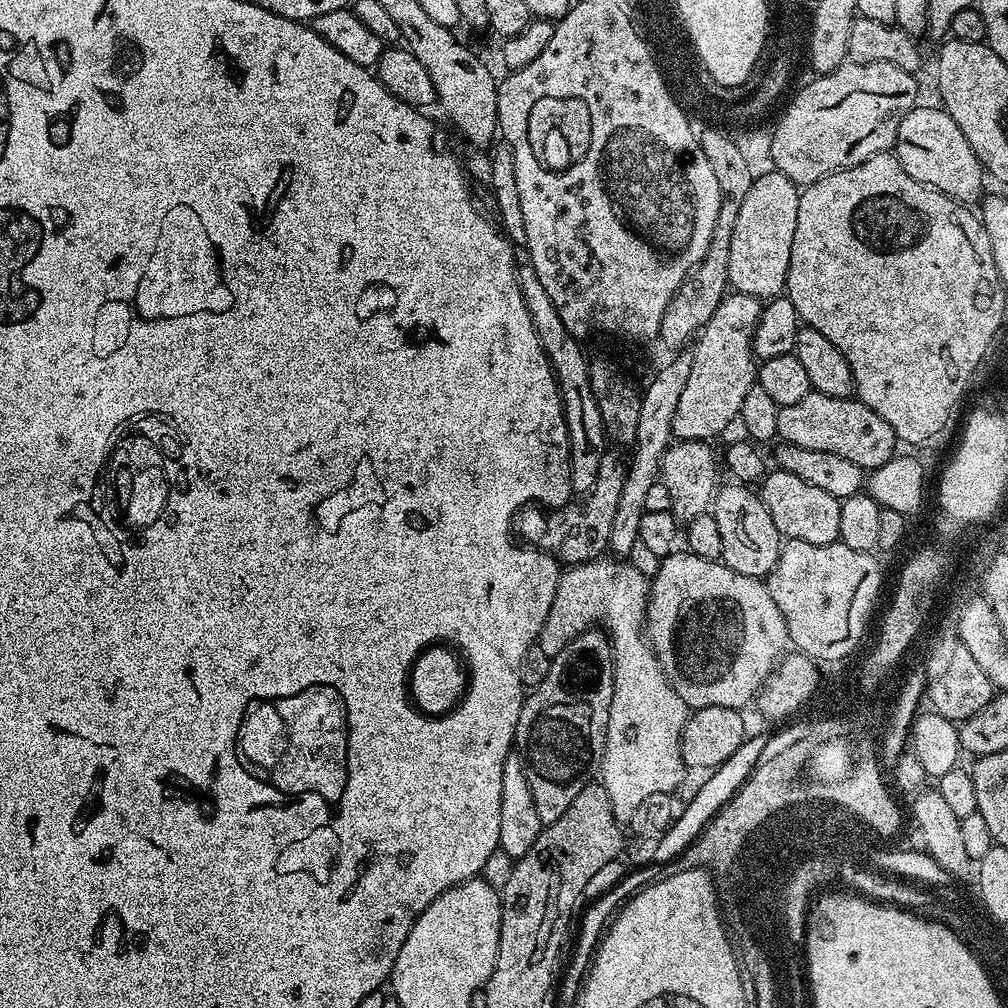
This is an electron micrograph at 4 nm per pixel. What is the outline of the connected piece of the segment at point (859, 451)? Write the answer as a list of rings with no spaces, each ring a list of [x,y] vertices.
[[[812,391],[802,398],[802,402],[794,402],[794,406],[786,406],[778,414],[778,437],[785,445],[802,446],[806,450],[826,450],[826,454],[839,454],[842,458],[850,458],[858,467],[871,470],[880,467],[881,463],[892,459],[898,452],[898,441],[890,422],[878,418],[870,406],[866,406],[855,398],[830,398],[821,392]]]

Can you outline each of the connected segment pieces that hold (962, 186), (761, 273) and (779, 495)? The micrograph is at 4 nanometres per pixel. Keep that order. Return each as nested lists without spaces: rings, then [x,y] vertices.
[[[917,106],[909,110],[906,118],[902,118],[894,145],[896,161],[902,170],[906,170],[906,174],[910,174],[910,178],[914,178],[914,182],[922,182],[952,200],[979,201],[986,181],[986,169],[974,154],[970,142],[966,142],[966,134],[958,130],[958,122],[954,122],[954,118],[950,118],[943,107],[935,107]]]
[[[772,171],[753,179],[750,194],[738,210],[734,238],[730,238],[729,285],[735,291],[767,302],[783,293],[788,283],[790,250],[794,246],[794,226],[798,226],[801,189],[781,172]]]
[[[783,470],[769,471],[758,488],[760,501],[766,506],[774,526],[784,540],[801,540],[811,544],[834,544],[840,539],[838,522],[842,519],[840,500],[826,494],[819,486],[810,486]]]

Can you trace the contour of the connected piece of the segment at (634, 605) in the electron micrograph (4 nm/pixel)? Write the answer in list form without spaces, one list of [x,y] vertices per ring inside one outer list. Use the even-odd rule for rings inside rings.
[[[593,558],[569,567],[561,575],[538,646],[549,658],[554,657],[562,646],[589,631],[593,625],[603,629],[611,640],[614,698],[610,702],[606,746],[598,776],[606,794],[610,794],[614,818],[628,822],[650,794],[675,793],[675,788],[683,782],[686,769],[680,739],[690,709],[678,698],[674,686],[670,686],[646,639],[644,615],[648,609],[649,577],[628,564],[632,562],[604,559]]]

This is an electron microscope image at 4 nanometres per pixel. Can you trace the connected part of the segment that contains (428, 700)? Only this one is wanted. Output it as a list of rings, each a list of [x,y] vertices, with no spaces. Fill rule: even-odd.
[[[436,636],[436,640],[424,640],[424,644],[412,652],[406,678],[413,685],[424,684],[420,700],[411,701],[412,716],[420,716],[420,720],[428,720],[428,724],[440,724],[440,720],[452,720],[452,716],[456,716],[456,712],[468,704],[468,696],[472,696],[472,680],[476,680],[476,668],[472,668],[468,652],[464,652],[456,640]]]

